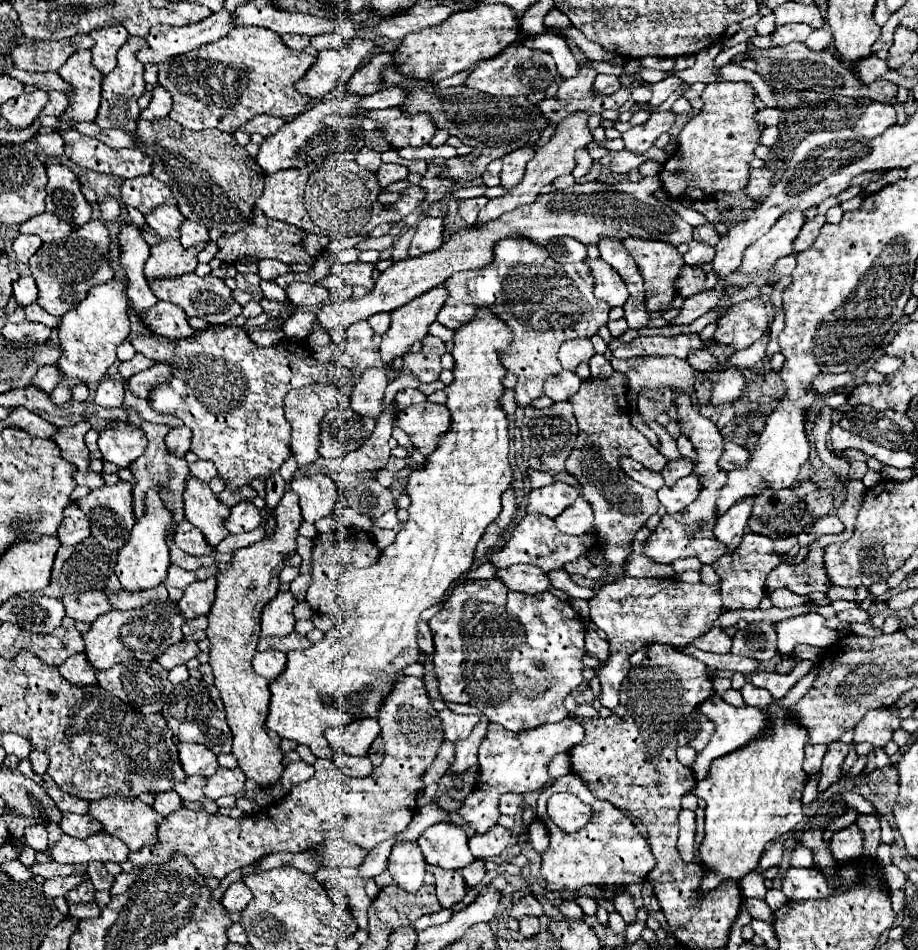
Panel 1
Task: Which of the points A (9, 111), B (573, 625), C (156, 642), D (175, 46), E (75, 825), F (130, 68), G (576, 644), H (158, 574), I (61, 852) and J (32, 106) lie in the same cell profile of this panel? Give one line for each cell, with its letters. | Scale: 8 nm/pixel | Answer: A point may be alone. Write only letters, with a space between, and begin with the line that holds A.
A J
B G
C
D
E
F
H
I

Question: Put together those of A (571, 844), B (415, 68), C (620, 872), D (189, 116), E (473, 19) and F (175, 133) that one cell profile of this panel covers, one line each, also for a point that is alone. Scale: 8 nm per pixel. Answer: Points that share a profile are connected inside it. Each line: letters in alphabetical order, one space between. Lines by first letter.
A C
B E
D
F

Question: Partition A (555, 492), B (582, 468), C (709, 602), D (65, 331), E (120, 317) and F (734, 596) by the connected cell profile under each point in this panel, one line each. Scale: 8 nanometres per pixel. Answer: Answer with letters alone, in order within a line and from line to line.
A
B
C
D E
F

